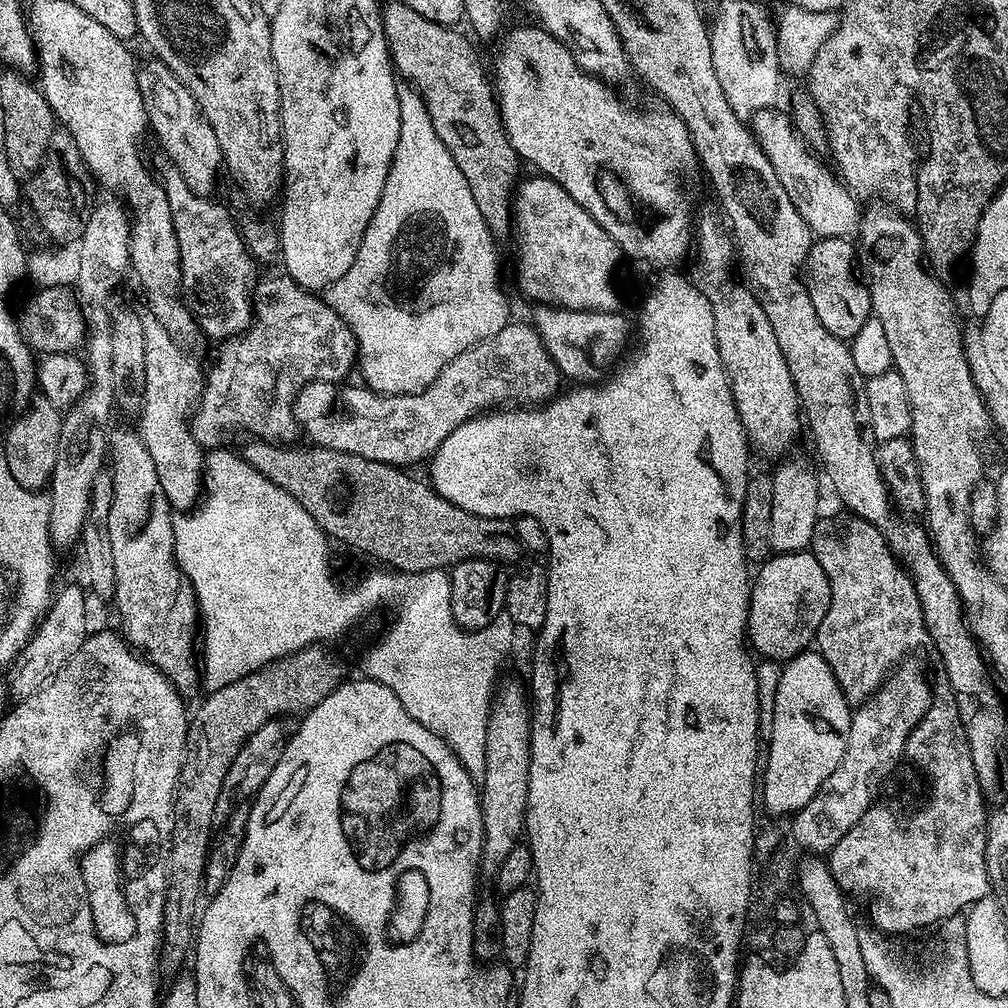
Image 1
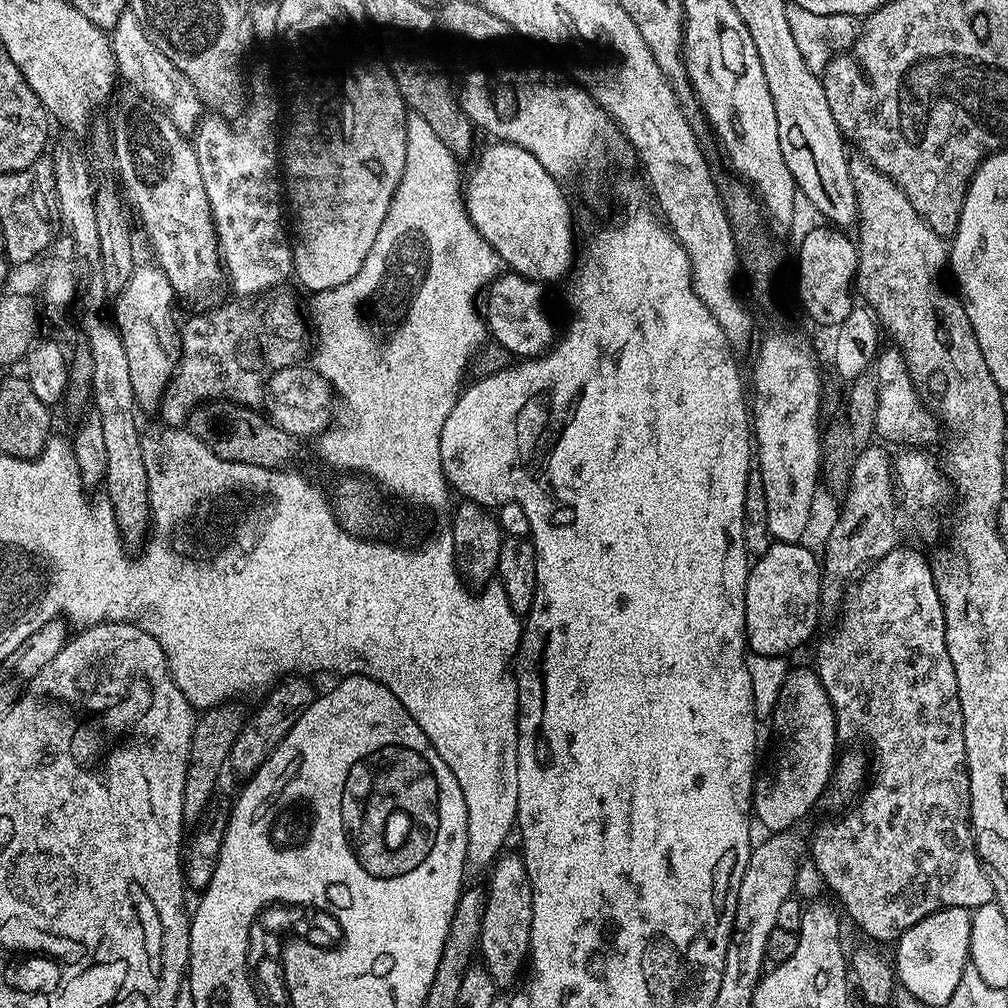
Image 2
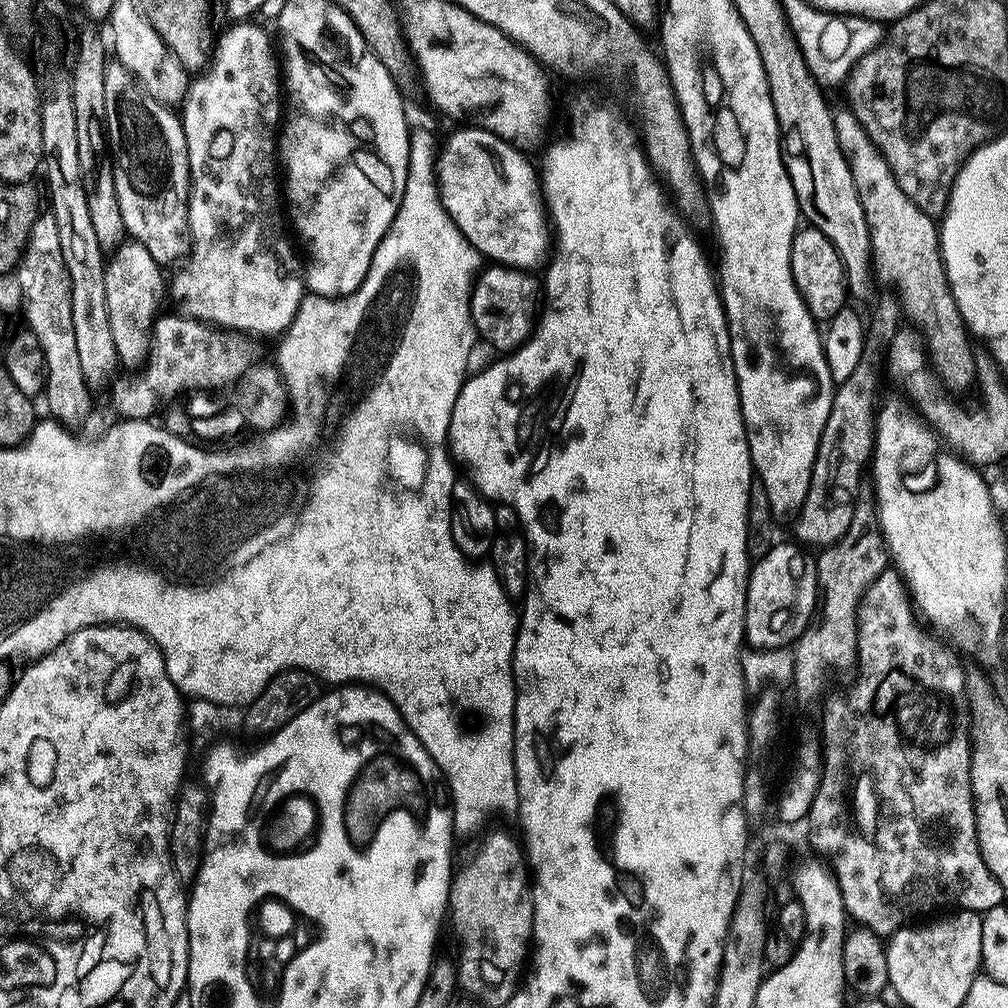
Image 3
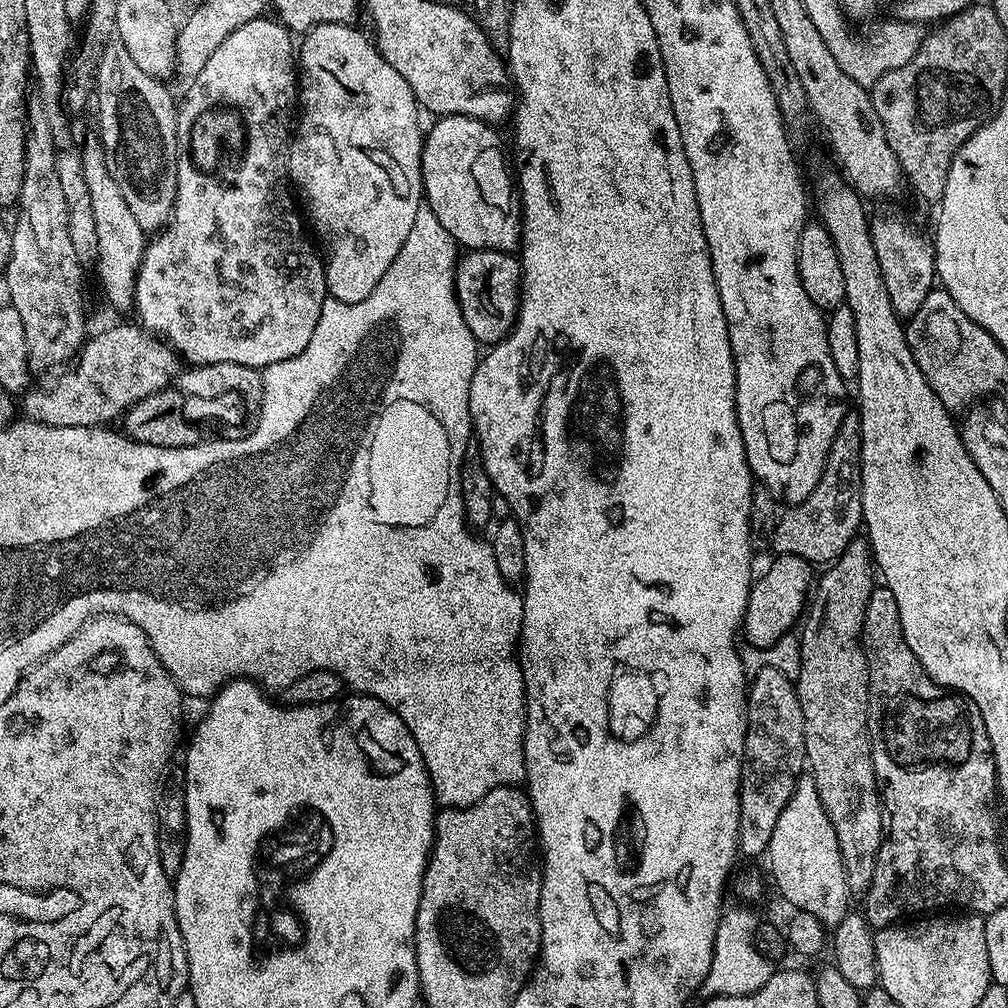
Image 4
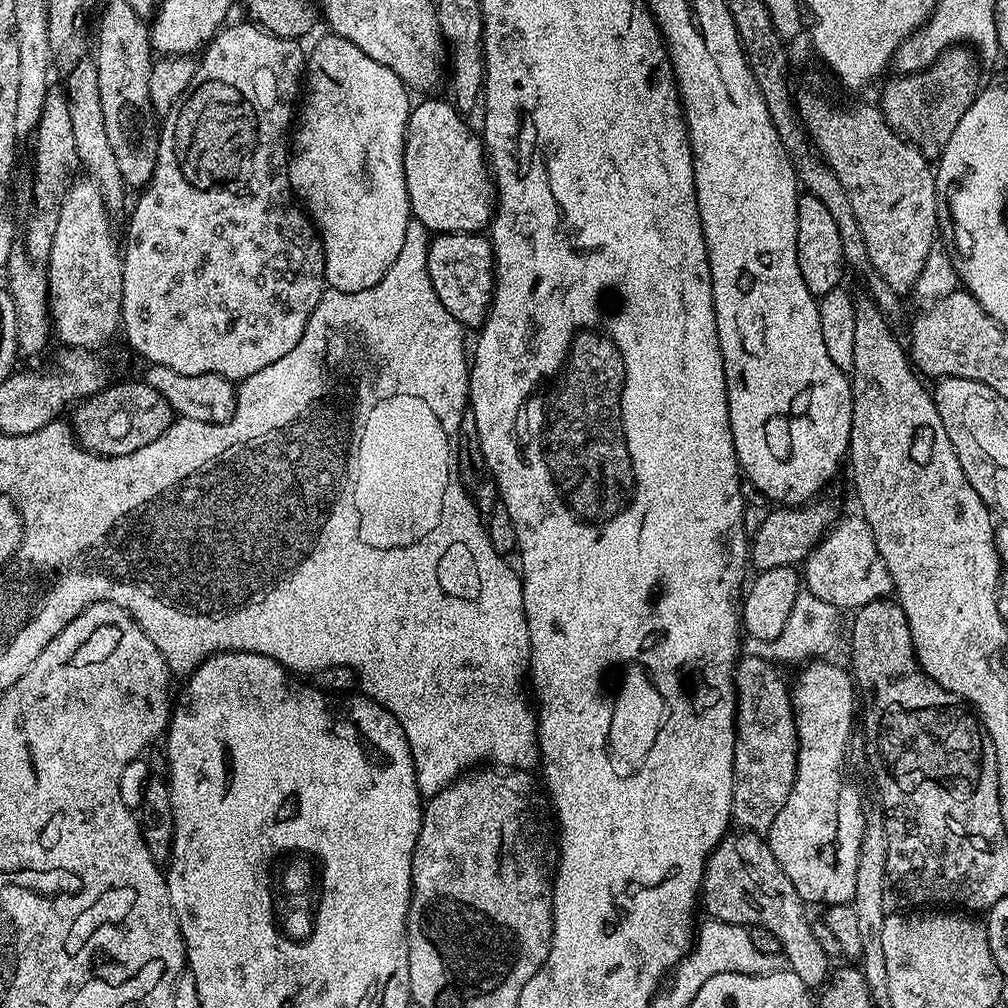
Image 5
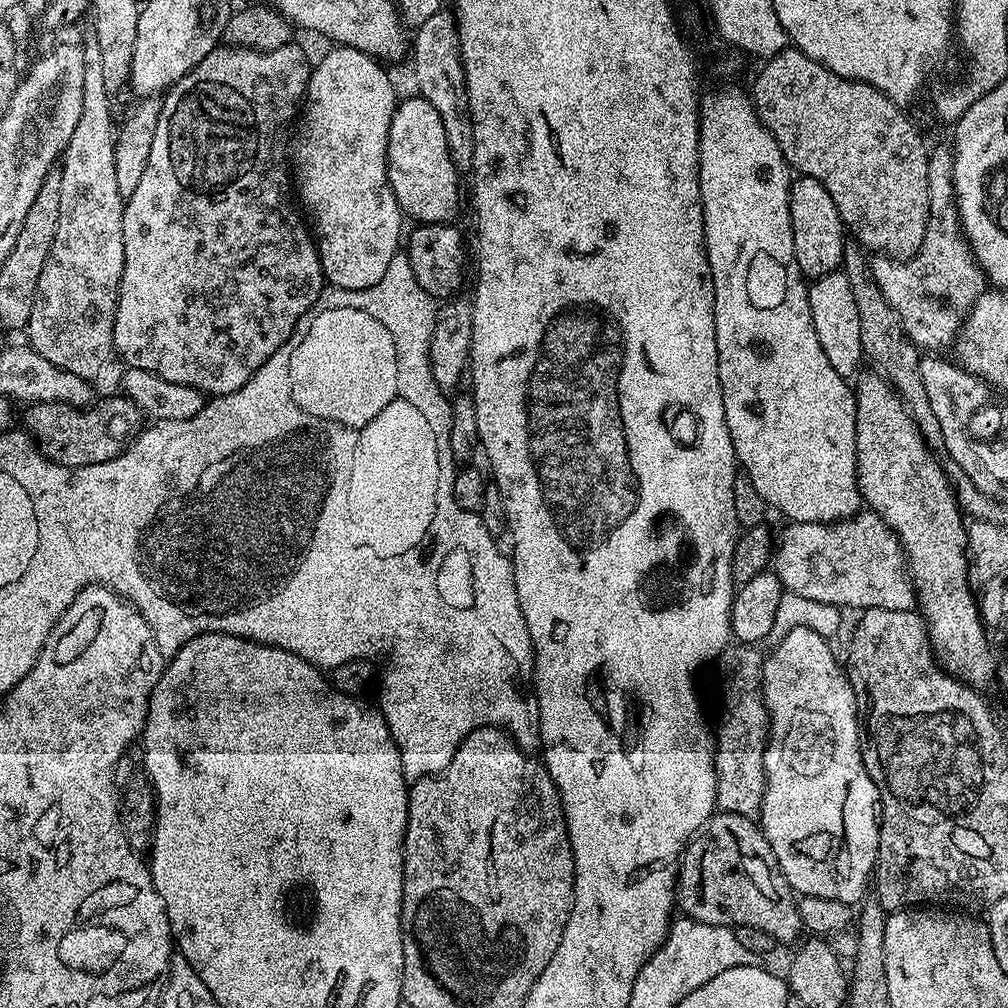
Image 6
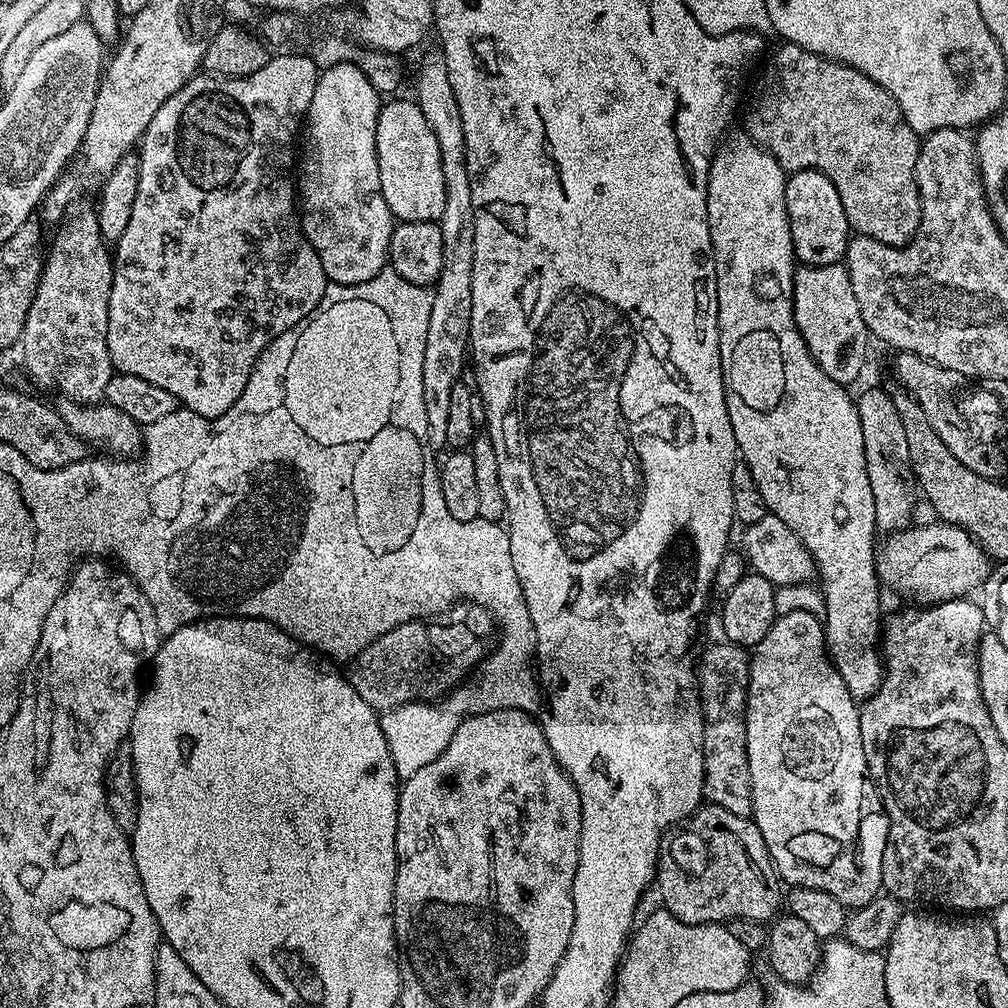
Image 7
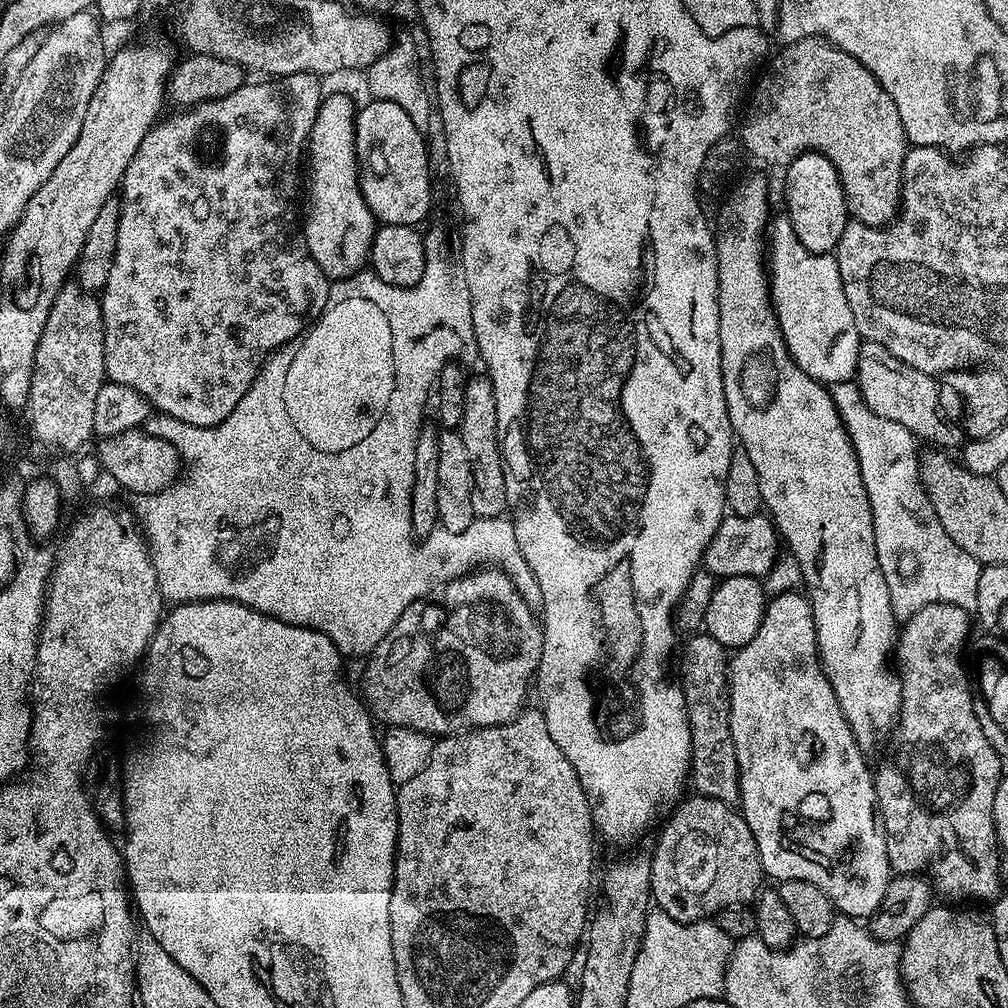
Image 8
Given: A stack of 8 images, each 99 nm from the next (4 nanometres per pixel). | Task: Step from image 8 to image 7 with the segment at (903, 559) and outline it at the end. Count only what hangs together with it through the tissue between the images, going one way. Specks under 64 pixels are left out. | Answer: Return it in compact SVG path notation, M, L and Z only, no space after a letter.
M880 388L866 389L861 396L858 396L856 409L858 418L862 422L862 438L866 450L866 466L870 474L870 490L874 490L877 529L885 533L898 532L913 523L912 492L904 481L905 469L902 467L902 462L908 459L906 434L902 434L902 418L898 418L898 410L894 410L891 395Z

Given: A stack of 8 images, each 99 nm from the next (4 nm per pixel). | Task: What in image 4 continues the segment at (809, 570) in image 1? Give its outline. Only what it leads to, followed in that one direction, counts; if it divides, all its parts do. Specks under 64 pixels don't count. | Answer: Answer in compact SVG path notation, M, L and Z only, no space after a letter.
M777 555L775 559L776 561L761 576L759 573L753 579L752 589L748 595L742 636L747 643L756 648L765 648L778 642L778 638L797 627L798 621L805 615L806 605L810 600L810 589L814 584L814 568L807 560L797 556L781 555Z

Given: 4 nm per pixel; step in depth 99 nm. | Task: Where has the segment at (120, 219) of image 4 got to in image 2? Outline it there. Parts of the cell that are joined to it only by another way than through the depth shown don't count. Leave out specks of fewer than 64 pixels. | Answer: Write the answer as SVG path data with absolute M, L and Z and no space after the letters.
M142 263L130 274L122 292L114 297L116 317L114 323L130 362L130 386L136 395L137 405L155 409L159 405L178 359L178 332L172 329L174 293L170 278L155 263Z

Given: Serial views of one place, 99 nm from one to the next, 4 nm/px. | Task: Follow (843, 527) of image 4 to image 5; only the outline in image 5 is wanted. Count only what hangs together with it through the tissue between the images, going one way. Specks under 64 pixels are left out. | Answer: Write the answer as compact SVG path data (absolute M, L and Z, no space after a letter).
M825 498L791 509L789 516L770 514L766 522L750 536L750 564L757 573L775 568L803 565L804 559L820 544L821 538L838 519L836 508Z

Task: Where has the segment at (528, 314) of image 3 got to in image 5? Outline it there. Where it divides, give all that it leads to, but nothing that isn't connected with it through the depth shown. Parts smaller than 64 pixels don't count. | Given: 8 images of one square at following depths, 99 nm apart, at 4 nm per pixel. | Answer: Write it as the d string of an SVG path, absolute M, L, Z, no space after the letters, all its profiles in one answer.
M441 232L431 239L426 255L430 284L434 286L434 294L438 294L438 302L465 329L479 329L492 307L492 290L496 286L491 239L475 232Z

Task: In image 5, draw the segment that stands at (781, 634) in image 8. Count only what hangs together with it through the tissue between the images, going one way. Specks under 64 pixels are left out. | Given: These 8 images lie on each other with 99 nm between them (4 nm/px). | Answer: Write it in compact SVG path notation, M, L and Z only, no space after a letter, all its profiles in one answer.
M824 658L813 659L799 672L796 685L793 683L790 688L797 717L816 716L821 712L824 721L817 728L800 726L796 729L798 754L794 786L790 798L786 798L786 806L778 810L778 818L774 818L766 839L786 878L794 882L794 890L798 890L801 900L809 905L851 904L866 807L859 790L843 772L844 755L852 736L851 730L844 728L848 724L848 704L836 693L843 690L844 684L840 681L839 666L827 664Z

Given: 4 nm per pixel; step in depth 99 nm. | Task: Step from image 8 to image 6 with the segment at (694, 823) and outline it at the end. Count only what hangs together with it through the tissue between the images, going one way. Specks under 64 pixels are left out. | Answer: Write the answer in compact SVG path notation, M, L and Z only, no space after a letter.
M720 812L719 814L713 815L712 819L704 825L703 829L688 841L684 849L684 855L680 857L680 874L676 886L676 895L678 897L679 911L681 908L684 911L681 913L687 919L706 922L707 924L720 924L724 928L731 928L733 930L741 928L742 926L754 926L754 930L766 930L766 934L774 937L777 945L780 946L792 943L792 945L795 945L801 939L802 925L800 923L800 906L797 893L793 892L790 885L786 882L786 878L780 869L780 864L774 858L774 850L770 850L770 842L764 837L763 831L755 819L746 816L735 816L729 812Z

